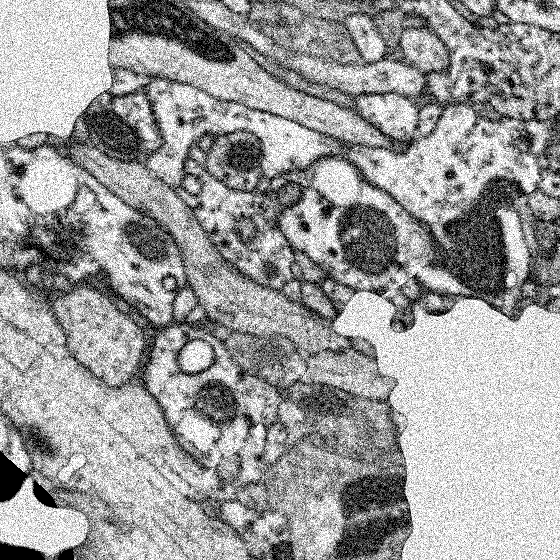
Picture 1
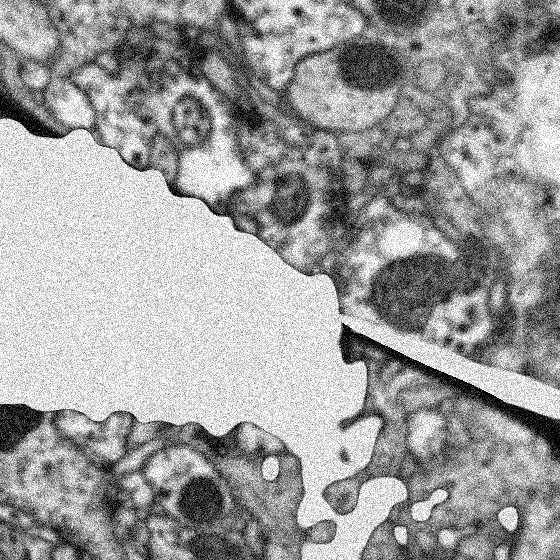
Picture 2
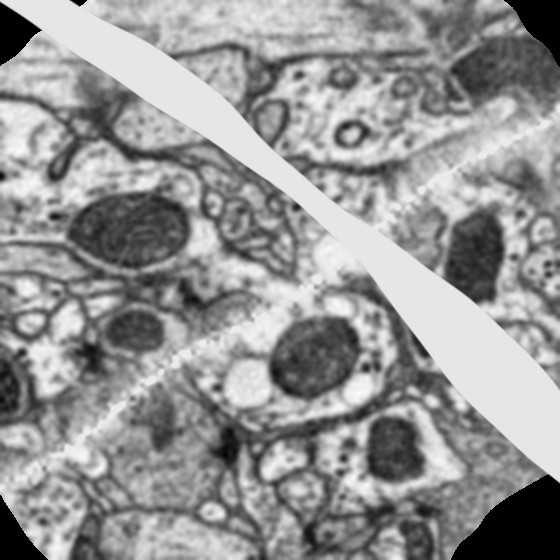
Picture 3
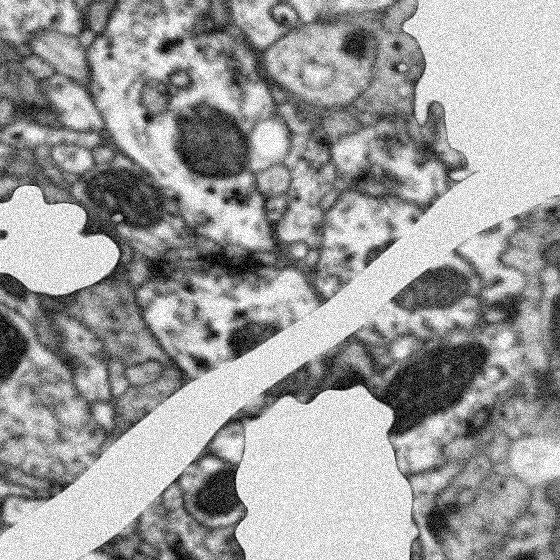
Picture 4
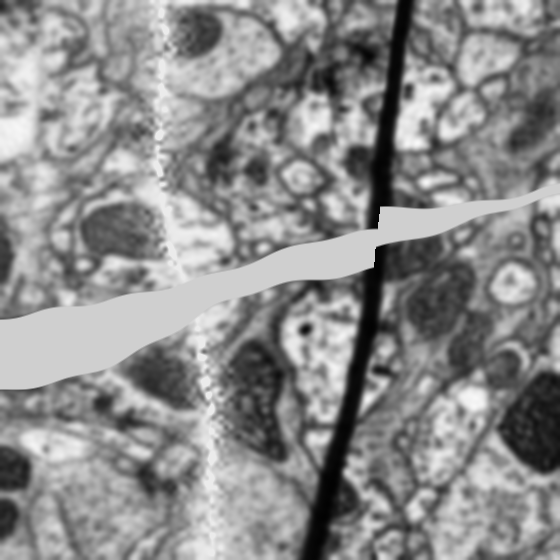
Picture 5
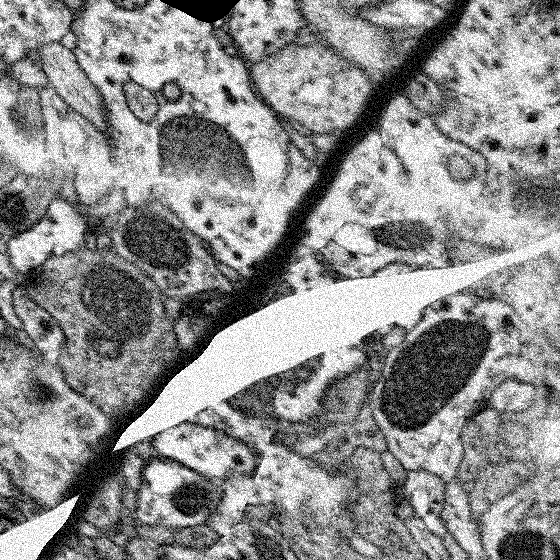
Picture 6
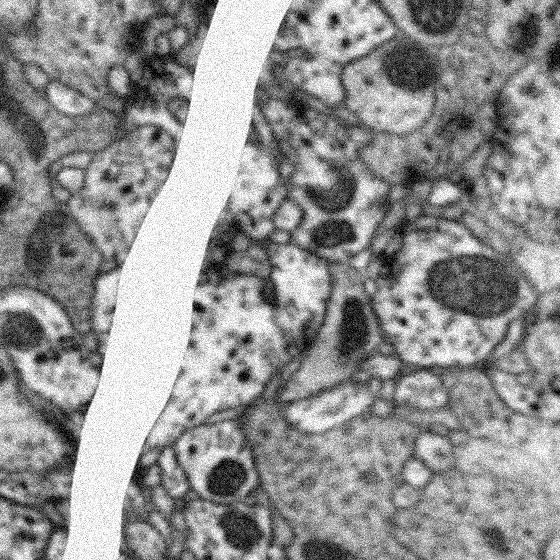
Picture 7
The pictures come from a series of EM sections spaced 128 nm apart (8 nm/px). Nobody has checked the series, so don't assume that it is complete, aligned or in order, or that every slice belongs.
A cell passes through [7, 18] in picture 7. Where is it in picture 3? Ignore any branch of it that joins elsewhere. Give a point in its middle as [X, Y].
[52, 261]

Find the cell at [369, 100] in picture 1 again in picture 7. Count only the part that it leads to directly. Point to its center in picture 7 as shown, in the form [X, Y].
[335, 407]

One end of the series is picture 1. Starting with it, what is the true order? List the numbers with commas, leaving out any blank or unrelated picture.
1, 3, 6, 4, 5, 2, 7

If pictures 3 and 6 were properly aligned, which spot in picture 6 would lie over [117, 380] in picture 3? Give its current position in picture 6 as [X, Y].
[122, 275]

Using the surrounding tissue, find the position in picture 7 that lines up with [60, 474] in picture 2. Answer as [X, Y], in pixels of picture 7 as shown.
[36, 439]

